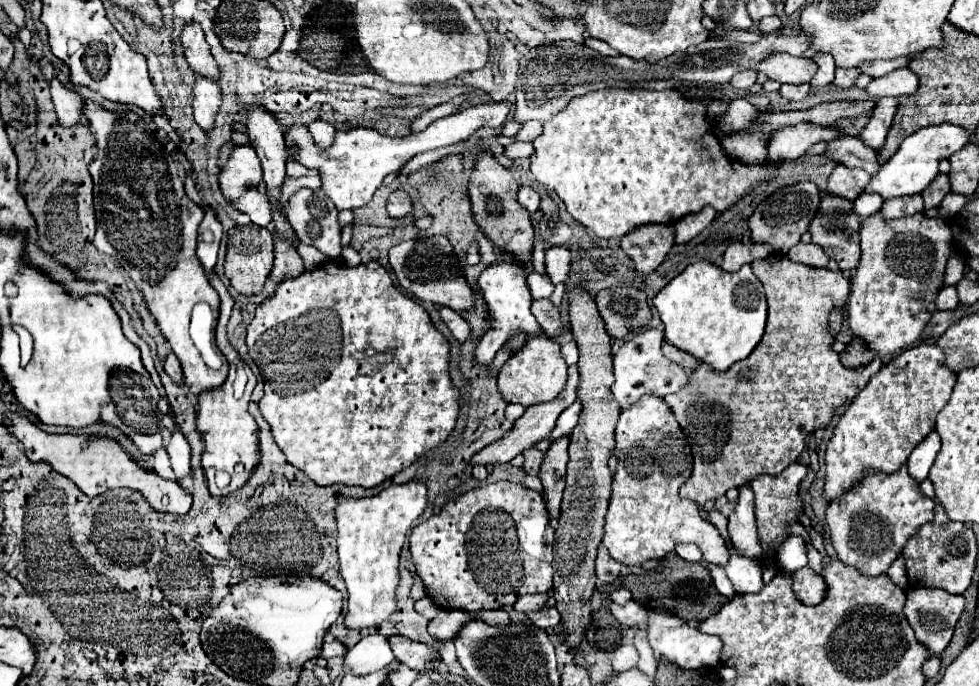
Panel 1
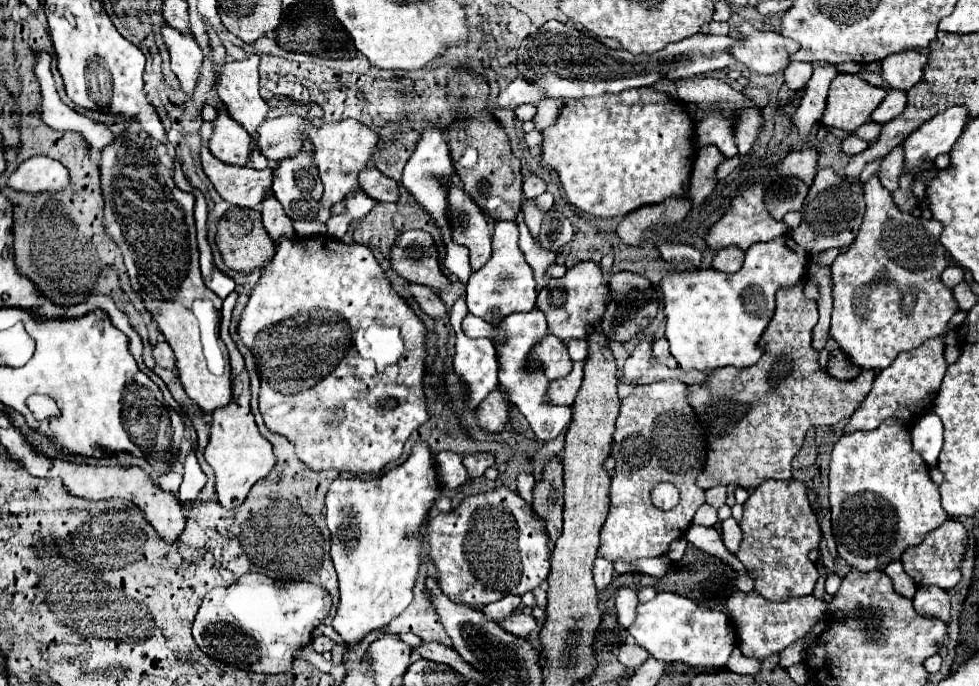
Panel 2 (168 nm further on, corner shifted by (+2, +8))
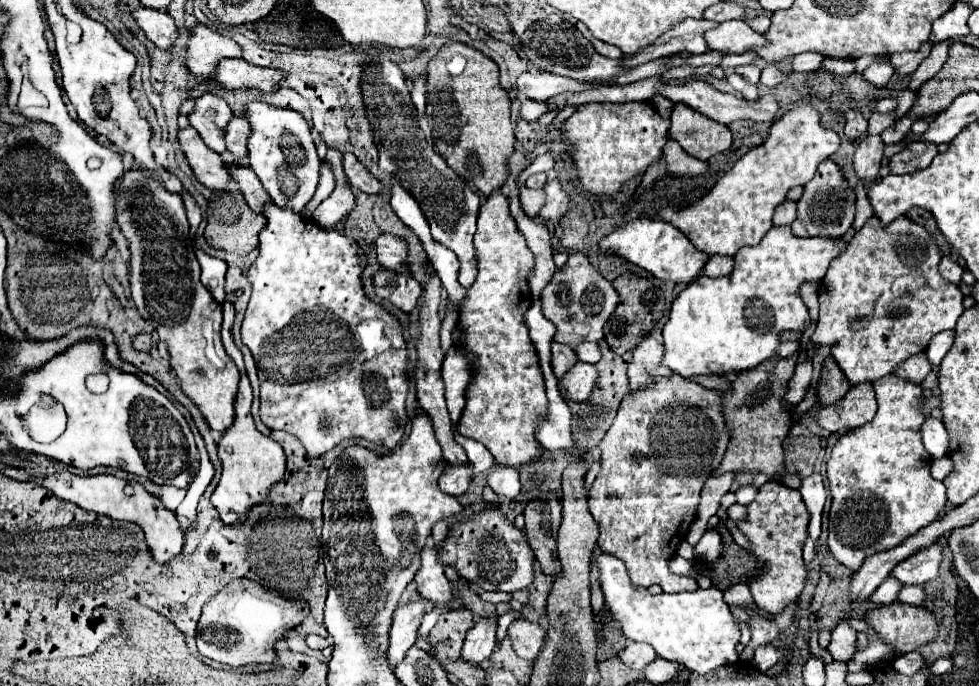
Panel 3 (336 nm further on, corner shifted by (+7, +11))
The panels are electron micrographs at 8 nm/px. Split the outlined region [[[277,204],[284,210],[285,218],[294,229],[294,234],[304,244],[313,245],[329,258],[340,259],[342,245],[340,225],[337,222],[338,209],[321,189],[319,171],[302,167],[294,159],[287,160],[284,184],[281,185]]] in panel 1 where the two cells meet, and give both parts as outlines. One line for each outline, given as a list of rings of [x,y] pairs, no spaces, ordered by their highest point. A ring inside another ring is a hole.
[[[294,159],[287,160],[284,184],[281,185],[280,196],[277,202],[278,206],[282,209],[285,208],[293,193],[303,188],[312,190],[321,189],[319,171],[302,167]]]
[[[299,189],[293,193],[283,210],[285,218],[294,229],[294,234],[304,244],[313,245],[329,258],[340,259],[342,245],[340,225],[337,222],[338,209],[333,204],[333,200],[330,200],[323,192],[323,189]]]

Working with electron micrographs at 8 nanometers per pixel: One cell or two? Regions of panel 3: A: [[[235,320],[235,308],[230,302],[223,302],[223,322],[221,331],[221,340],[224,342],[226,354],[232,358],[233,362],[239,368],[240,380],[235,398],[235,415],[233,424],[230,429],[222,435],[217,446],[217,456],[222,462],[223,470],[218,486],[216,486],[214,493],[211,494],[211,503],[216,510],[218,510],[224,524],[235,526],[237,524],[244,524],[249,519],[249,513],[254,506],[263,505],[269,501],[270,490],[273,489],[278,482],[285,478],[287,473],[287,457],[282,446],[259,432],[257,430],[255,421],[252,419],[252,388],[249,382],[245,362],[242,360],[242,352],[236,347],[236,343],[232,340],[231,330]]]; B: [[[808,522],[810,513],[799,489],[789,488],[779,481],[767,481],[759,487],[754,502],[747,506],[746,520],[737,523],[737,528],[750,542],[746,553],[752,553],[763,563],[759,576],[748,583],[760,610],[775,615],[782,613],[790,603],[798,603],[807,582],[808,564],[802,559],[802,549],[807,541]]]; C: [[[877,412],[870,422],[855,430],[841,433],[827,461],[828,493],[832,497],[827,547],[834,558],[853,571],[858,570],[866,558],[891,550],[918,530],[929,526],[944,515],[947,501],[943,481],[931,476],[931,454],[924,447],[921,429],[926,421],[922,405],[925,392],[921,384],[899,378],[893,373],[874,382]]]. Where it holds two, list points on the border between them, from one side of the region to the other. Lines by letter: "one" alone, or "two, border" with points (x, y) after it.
A: one
B: one
C: one

